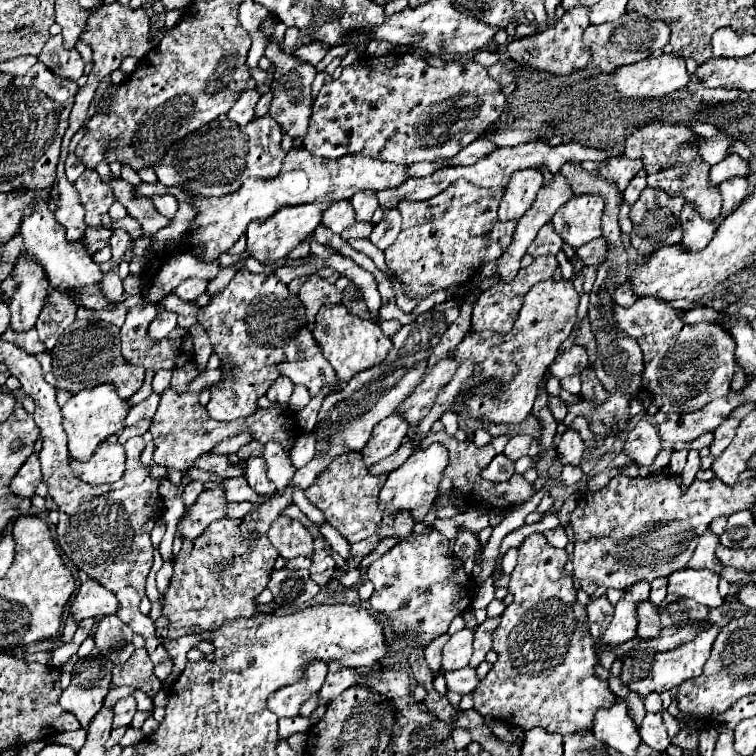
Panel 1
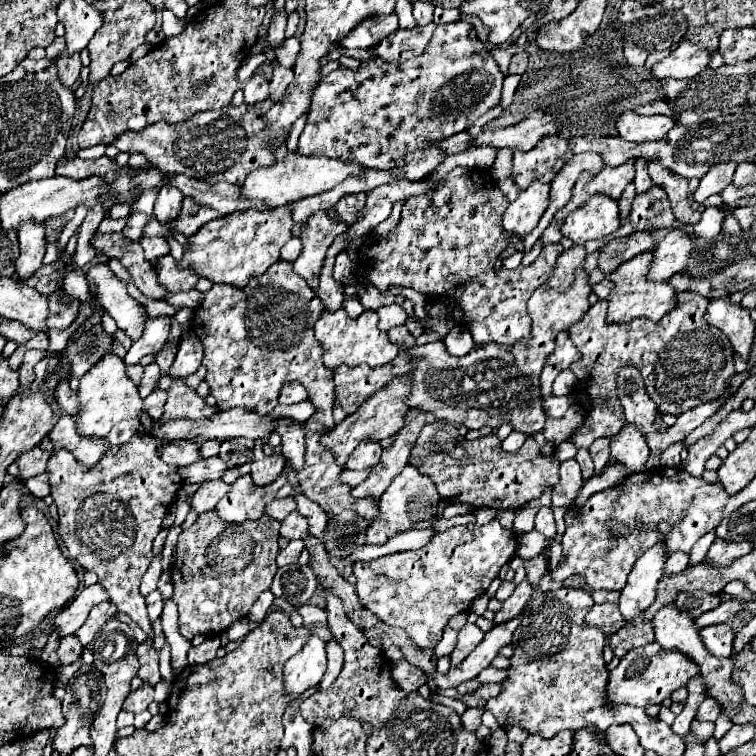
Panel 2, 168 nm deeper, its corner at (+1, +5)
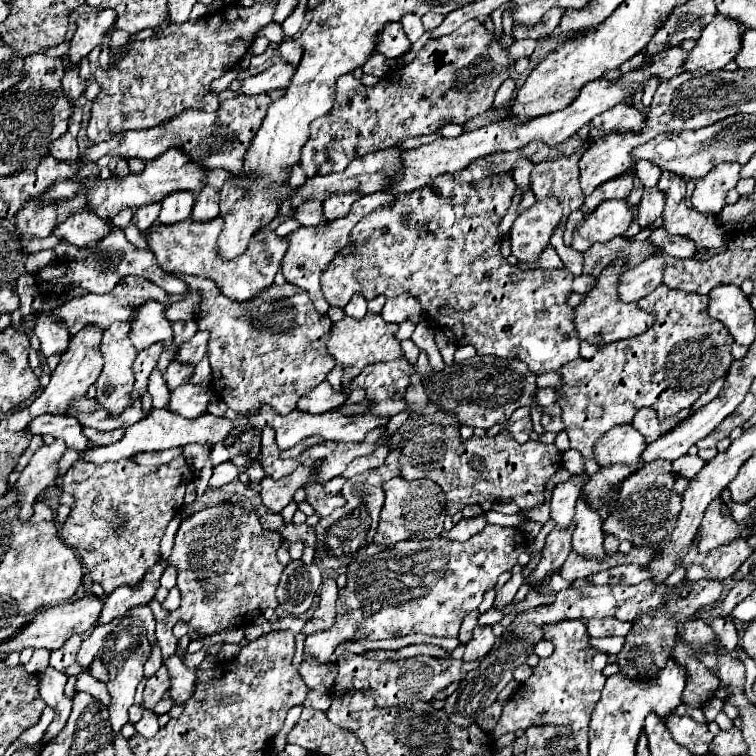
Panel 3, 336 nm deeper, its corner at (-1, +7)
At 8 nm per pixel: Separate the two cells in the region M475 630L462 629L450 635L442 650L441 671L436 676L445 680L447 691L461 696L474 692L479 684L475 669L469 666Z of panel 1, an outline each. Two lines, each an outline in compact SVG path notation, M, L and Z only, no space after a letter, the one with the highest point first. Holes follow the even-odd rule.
M465 628L450 635L442 650L441 670L455 671L469 666L473 652L474 633L475 630Z
M470 666L455 671L441 670L436 676L441 676L445 680L447 691L459 693L461 696L473 693L479 684L475 669Z

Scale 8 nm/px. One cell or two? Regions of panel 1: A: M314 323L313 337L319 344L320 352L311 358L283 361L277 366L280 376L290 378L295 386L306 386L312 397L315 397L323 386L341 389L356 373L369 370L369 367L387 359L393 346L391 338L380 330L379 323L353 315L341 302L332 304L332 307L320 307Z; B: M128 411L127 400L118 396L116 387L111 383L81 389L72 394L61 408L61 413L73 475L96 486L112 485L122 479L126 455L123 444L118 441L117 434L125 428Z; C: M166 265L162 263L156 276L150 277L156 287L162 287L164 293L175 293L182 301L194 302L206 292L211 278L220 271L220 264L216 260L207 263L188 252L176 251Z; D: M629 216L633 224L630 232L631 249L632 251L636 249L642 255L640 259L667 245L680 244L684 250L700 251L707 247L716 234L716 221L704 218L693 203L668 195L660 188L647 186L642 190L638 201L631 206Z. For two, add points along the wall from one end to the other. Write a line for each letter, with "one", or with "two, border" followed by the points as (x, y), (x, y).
A: two, border (320, 351), (320, 354), (343, 384)
B: two, border (116, 434), (110, 434), (101, 442), (88, 459), (82, 461), (74, 458), (71, 459)
C: two, border (208, 280), (190, 276), (173, 292)
D: two, border (685, 202), (679, 212), (678, 220), (683, 229), (683, 235), (679, 243)

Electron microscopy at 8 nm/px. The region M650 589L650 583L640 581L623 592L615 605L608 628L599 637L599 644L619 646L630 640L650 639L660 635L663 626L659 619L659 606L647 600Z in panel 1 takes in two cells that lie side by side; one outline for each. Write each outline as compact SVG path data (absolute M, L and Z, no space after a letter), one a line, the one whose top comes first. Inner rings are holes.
M640 581L623 592L623 596L615 605L608 628L599 637L599 644L602 646L619 646L630 640L636 641L637 603L648 599L650 589L650 583Z
M648 600L637 603L637 639L650 639L660 635L663 626L661 625L661 620L659 619L658 609L659 606L652 605L652 603L649 603Z

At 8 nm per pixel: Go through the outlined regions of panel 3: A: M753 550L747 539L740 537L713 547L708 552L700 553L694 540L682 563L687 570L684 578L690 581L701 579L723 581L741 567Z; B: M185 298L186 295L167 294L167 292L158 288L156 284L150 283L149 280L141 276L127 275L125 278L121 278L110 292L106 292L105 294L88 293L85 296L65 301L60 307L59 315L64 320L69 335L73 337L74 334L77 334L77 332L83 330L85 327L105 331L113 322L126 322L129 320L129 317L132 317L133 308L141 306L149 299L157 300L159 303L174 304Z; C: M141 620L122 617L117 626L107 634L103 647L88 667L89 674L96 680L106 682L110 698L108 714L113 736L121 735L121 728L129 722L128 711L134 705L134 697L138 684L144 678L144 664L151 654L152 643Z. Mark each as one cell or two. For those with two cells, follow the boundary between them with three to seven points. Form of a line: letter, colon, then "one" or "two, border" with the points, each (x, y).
A: one
B: one
C: two, border (96, 656), (107, 672), (107, 681)

